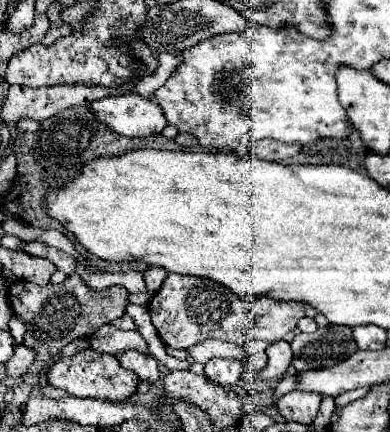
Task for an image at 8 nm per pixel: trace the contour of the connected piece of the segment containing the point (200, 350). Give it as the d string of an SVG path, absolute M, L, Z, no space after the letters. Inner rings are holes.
M217 339L193 345L187 351L196 362L203 365L213 357L229 357L229 359L239 360L245 357L245 351L242 347L227 341L217 341Z

